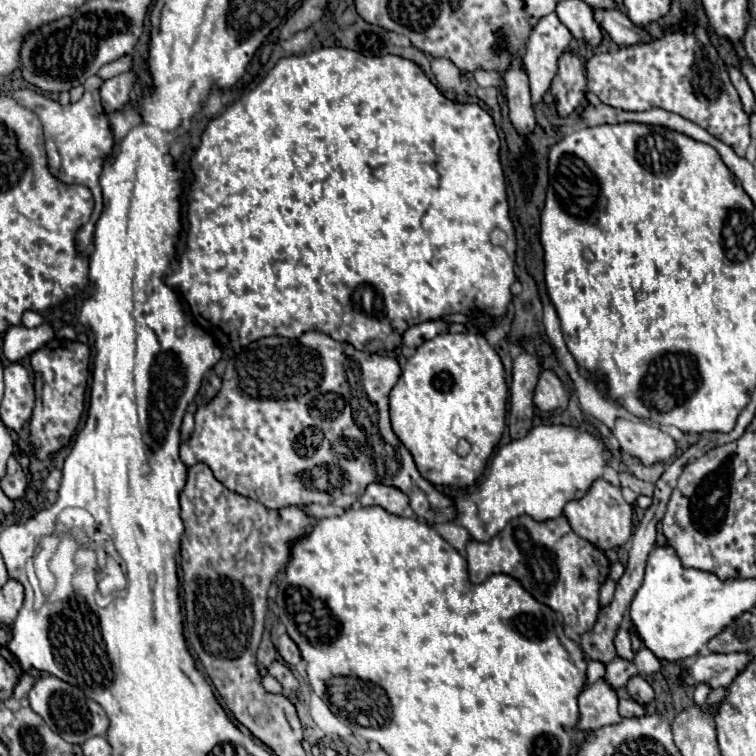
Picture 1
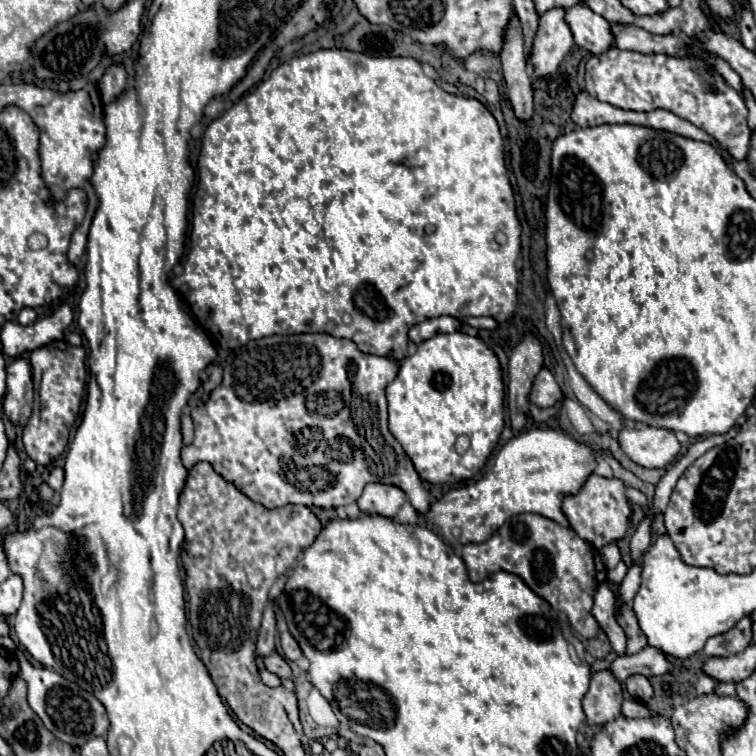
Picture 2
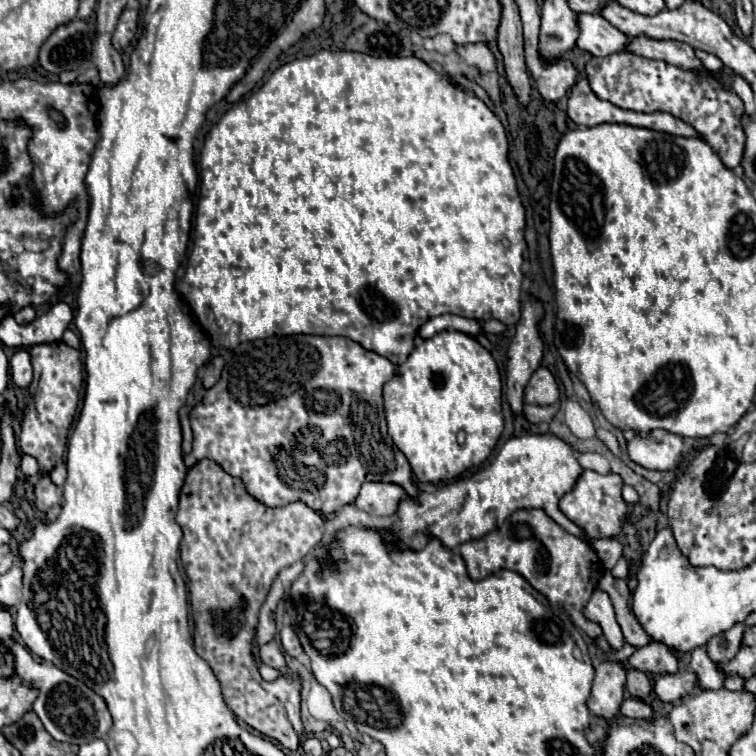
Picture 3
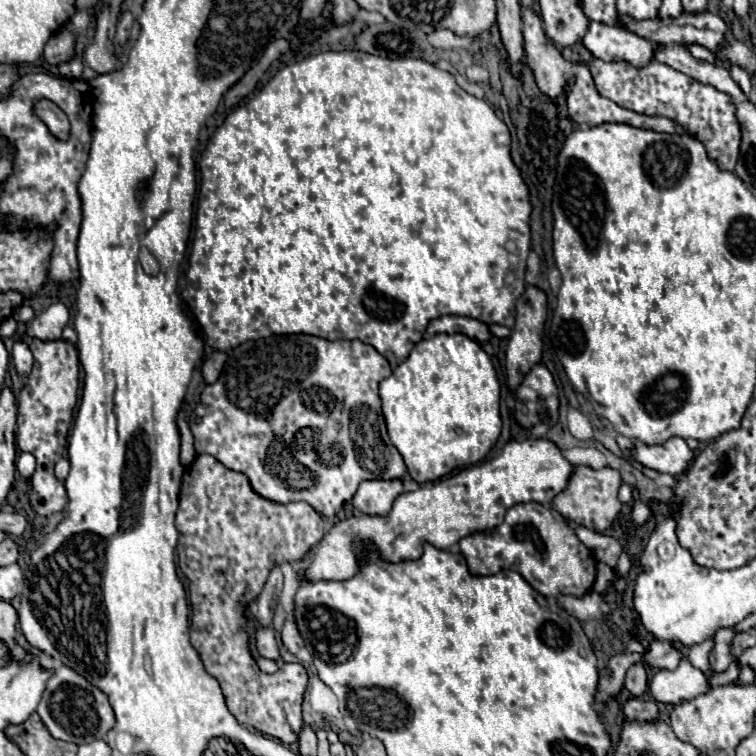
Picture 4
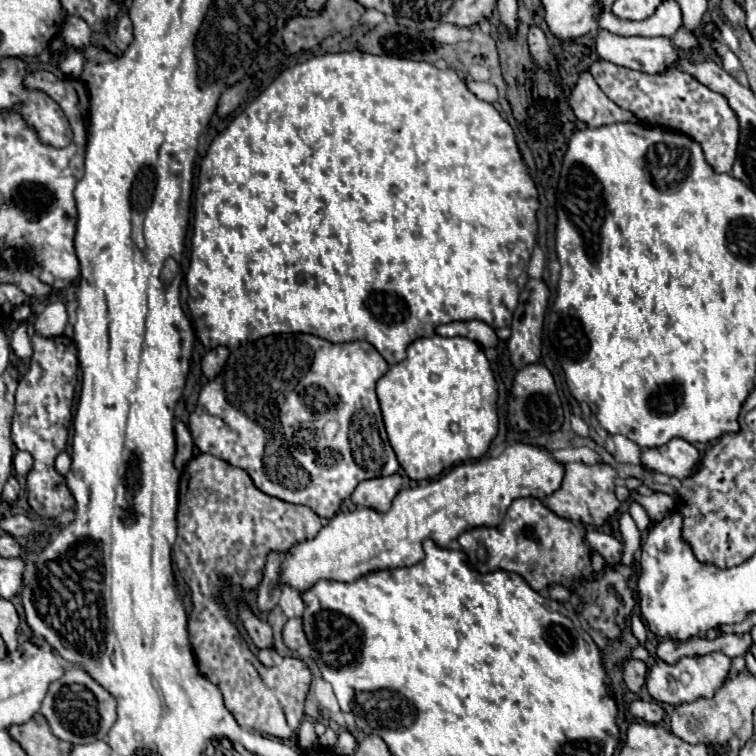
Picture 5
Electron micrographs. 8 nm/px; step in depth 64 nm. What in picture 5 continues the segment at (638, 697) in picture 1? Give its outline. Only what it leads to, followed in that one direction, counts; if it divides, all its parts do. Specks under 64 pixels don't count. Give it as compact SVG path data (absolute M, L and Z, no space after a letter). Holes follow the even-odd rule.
M628 658L628 662L624 664L624 682L632 692L640 692L640 688L646 682L646 664L642 660L636 658Z

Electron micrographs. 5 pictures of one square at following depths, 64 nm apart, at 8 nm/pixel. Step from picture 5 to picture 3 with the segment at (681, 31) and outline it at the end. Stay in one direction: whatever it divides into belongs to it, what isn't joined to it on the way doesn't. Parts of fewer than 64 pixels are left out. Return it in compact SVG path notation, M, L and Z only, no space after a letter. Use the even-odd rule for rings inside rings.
M696 50L696 56L702 60L702 64L704 64L708 70L712 70L712 72L722 72L722 62L720 62L716 56L712 56L712 54L704 52L704 50Z

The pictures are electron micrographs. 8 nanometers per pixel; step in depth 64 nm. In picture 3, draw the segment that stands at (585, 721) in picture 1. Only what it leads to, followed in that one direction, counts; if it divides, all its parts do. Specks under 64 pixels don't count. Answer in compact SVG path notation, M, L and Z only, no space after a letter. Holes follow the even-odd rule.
M602 660L596 666L596 678L588 700L590 712L602 718L612 718L622 704L624 682L626 682L624 662Z

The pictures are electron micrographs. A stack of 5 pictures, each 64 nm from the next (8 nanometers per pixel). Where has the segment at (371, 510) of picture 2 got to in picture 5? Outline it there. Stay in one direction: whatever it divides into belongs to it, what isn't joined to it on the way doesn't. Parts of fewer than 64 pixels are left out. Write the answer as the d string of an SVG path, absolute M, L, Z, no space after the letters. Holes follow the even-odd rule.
M400 474L364 480L352 492L352 502L356 506L370 506L380 512L386 512L386 510L390 510L390 504L400 488L402 488Z

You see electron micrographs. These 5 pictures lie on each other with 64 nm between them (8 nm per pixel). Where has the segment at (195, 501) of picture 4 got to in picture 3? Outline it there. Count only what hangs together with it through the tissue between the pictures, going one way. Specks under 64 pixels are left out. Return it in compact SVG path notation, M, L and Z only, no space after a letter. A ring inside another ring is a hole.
M204 458L196 462L186 474L184 486L180 490L176 522L184 534L180 540L180 560L188 576L194 618L194 650L208 662L214 676L220 680L224 700L238 720L246 722L260 734L278 740L284 748L296 750L300 746L300 736L294 732L290 720L286 718L284 706L252 676L252 668L256 666L252 656L252 640L256 634L258 610L266 600L272 580L282 568L304 558L322 540L324 520L304 502L292 502L282 508L270 508L258 502L244 490L244 482L240 478L230 476L214 460Z

